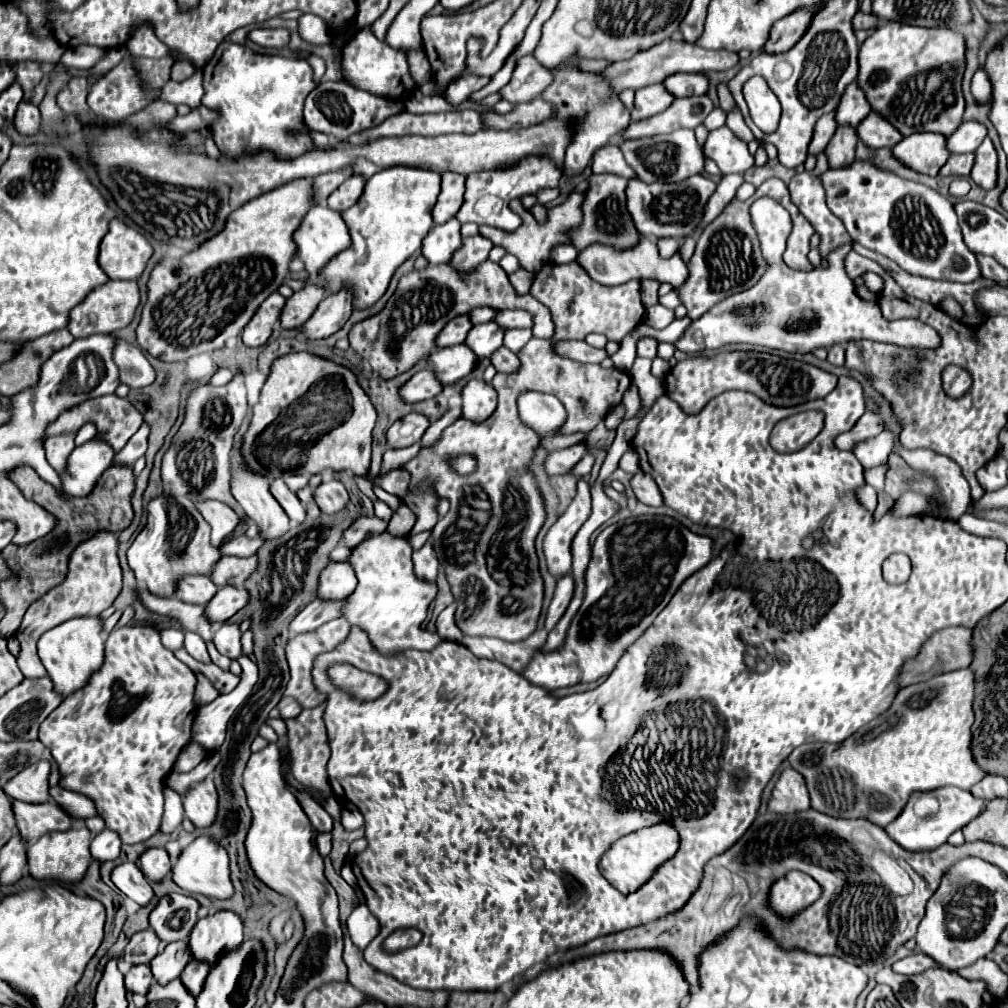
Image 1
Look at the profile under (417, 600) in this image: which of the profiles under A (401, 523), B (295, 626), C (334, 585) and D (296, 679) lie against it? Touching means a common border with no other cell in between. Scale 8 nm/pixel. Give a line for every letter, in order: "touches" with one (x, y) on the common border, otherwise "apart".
A: touches (395, 534)
B: touches (341, 608)
C: touches (355, 577)
D: touches (346, 619)

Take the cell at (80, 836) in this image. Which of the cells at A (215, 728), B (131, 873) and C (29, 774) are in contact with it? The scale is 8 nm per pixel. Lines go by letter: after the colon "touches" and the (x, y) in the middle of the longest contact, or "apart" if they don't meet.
A: apart
B: apart
C: apart

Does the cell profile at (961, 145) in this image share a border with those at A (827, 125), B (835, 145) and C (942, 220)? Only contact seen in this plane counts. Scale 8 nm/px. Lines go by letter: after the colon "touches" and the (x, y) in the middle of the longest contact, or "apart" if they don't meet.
A: apart
B: apart
C: apart

